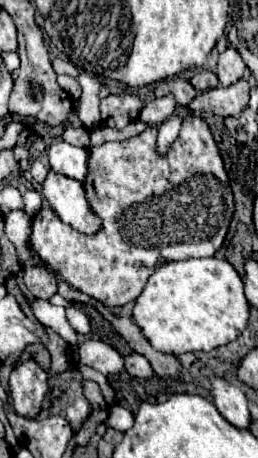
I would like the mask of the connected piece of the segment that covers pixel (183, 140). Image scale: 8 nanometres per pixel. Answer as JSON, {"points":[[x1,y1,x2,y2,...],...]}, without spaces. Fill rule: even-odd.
{"points":[[193,114,185,118,181,134,167,158,157,154,155,138,157,126,149,126,135,138,105,142,91,150,85,192,93,210,103,218,103,230,95,236,73,232,49,208,33,216,31,248,51,266,51,272,45,266,23,270,25,286,35,298,49,300,57,292,57,278,63,278,73,288,101,300,109,308,125,306,125,302,137,300,147,278,161,264,213,256,217,252,225,240,235,206,229,178,209,126,201,116],[159,242,167,244,153,246]]}

